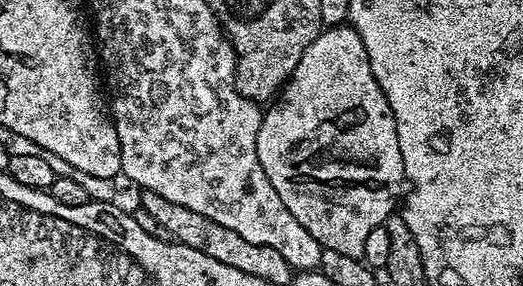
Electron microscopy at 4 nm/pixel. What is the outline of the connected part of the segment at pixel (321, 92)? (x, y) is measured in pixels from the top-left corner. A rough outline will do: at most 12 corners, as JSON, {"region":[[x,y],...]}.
{"region":[[350,24],[265,107],[256,156],[323,250],[395,213],[392,108]]}

